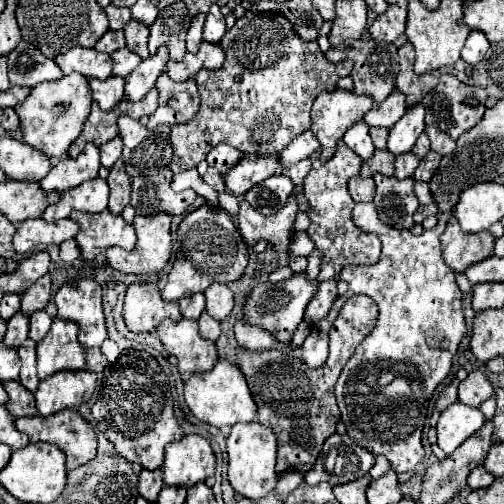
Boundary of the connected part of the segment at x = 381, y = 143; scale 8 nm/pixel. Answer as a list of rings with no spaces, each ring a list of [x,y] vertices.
[[[370,127],[370,137],[376,149],[386,149],[386,139],[388,139],[388,129],[384,127]]]

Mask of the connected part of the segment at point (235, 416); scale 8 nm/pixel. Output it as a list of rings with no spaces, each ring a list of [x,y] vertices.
[[[218,359],[214,369],[208,373],[190,375],[188,381],[184,383],[184,401],[196,419],[200,419],[208,425],[214,425],[218,429],[232,427],[236,423],[256,421],[256,413],[258,413],[258,407],[252,399],[252,393],[248,389],[244,375],[240,373],[240,369],[234,363],[230,363],[226,359]]]

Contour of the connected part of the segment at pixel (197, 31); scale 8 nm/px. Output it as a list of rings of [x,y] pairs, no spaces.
[[[196,15],[192,19],[192,25],[190,25],[188,33],[186,33],[186,49],[190,53],[196,53],[200,43],[202,43],[202,25],[204,25],[204,19],[206,19],[206,15]]]

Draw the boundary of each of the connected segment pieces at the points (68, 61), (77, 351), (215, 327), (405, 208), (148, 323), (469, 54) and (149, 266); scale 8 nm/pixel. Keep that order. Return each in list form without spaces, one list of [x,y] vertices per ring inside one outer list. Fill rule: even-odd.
[[[74,47],[64,55],[54,57],[56,65],[62,69],[64,75],[76,71],[88,79],[108,79],[112,75],[112,59],[108,53],[100,53],[96,49],[82,49]]]
[[[54,317],[48,335],[38,343],[38,379],[46,379],[58,371],[84,369],[84,347],[78,343],[78,325]]]
[[[206,311],[200,315],[198,325],[200,325],[200,337],[210,339],[210,341],[218,339],[218,335],[220,335],[220,323],[216,319],[212,319]]]
[[[376,173],[376,193],[374,205],[378,209],[378,215],[382,223],[388,223],[396,229],[410,229],[414,225],[412,215],[418,209],[418,199],[414,193],[414,181],[412,179],[396,179]]]
[[[134,283],[124,299],[124,323],[132,333],[150,333],[162,319],[180,319],[178,303],[164,303],[156,283]],[[162,313],[166,313],[164,317]]]
[[[470,31],[468,39],[466,39],[466,45],[462,49],[462,59],[468,63],[468,65],[476,65],[484,59],[486,51],[488,51],[490,43],[488,39],[484,37],[484,33],[480,31]]]
[[[136,215],[134,229],[138,235],[134,251],[124,251],[120,247],[112,247],[106,251],[106,261],[112,269],[120,273],[158,273],[170,259],[172,253],[172,237],[170,237],[170,215]]]

